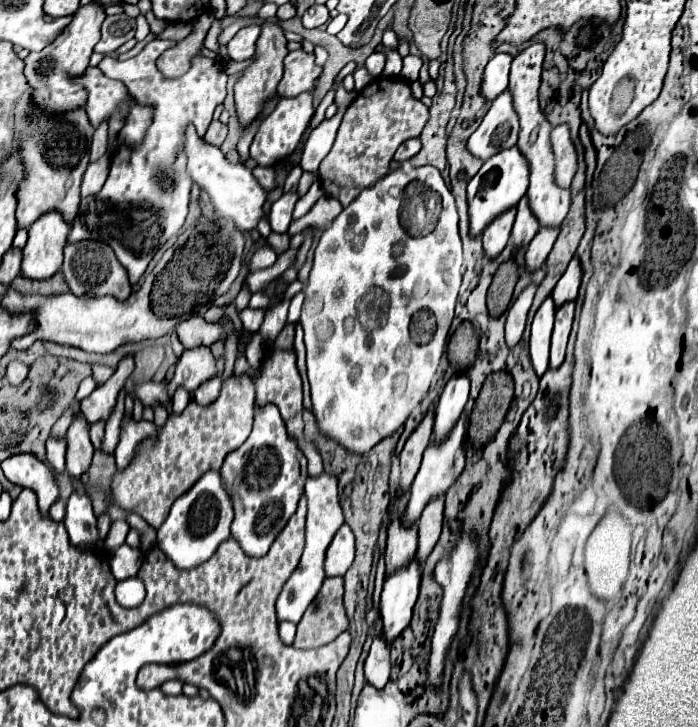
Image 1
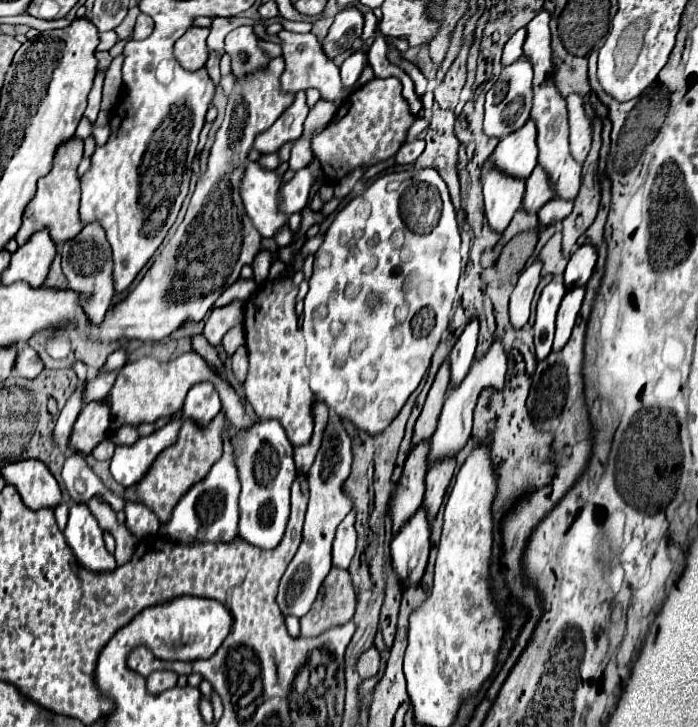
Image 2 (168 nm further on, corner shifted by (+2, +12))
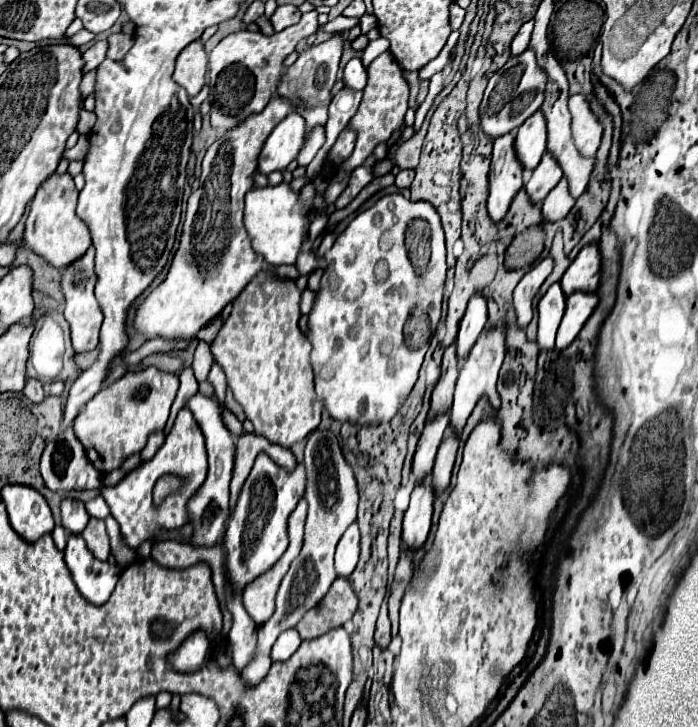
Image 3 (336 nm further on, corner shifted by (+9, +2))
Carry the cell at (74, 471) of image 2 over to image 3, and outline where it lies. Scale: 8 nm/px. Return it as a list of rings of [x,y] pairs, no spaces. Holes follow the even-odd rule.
[[[77,500],[61,502],[61,518],[63,518],[63,528],[69,534],[81,534],[89,522],[89,514],[83,502],[77,502]]]

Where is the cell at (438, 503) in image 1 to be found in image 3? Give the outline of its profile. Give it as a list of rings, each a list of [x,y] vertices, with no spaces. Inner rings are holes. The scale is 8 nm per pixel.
[[[447,432],[443,442],[441,442],[441,446],[439,446],[439,452],[437,452],[437,458],[435,458],[435,466],[433,466],[433,472],[431,472],[433,486],[435,486],[437,492],[441,492],[443,488],[449,486],[457,448],[459,448],[459,436]]]

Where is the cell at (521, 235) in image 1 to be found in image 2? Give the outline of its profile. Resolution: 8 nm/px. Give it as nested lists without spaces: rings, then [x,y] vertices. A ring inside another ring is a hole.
[[[540,166],[534,168],[532,176],[528,176],[526,180],[526,192],[524,192],[524,200],[522,200],[522,208],[530,214],[536,214],[548,200],[552,200],[552,188],[548,182],[548,176],[544,174],[544,170]]]

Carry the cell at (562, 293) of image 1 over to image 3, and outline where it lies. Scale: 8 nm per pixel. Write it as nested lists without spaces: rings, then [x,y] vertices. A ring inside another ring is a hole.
[[[587,244],[563,274],[561,286],[565,294],[577,290],[595,292],[599,280],[601,280],[601,252],[597,244]]]

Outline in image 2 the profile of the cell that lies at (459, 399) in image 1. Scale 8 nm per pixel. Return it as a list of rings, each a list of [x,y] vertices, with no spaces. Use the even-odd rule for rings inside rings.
[[[472,320],[462,336],[458,338],[456,346],[450,352],[450,388],[456,388],[460,380],[468,374],[468,368],[472,366],[474,360],[474,350],[476,350],[476,340],[478,340],[478,320]]]

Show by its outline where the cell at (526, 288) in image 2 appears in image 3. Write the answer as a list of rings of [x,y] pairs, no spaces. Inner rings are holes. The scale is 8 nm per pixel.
[[[547,256],[535,268],[531,268],[521,278],[521,282],[517,284],[515,294],[513,294],[513,304],[515,304],[515,312],[517,312],[517,324],[521,328],[527,328],[527,324],[531,322],[531,318],[533,318],[533,298],[551,272],[553,272],[553,258]]]

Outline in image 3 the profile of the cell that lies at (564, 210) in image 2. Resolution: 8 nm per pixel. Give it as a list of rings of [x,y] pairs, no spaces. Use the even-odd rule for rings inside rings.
[[[561,178],[561,182],[549,192],[549,196],[543,202],[543,216],[545,220],[563,220],[569,210],[573,208],[575,198],[569,194],[567,178]]]

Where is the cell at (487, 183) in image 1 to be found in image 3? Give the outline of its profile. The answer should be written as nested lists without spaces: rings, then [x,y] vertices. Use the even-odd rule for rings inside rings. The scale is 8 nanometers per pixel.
[[[537,110],[537,114],[533,114],[533,118],[529,118],[529,122],[519,128],[515,150],[519,162],[525,168],[533,170],[539,164],[541,156],[545,154],[545,116],[541,110]]]

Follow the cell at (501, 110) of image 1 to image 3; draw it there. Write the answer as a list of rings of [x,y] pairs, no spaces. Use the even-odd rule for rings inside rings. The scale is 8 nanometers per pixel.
[[[527,48],[523,54],[511,56],[489,78],[489,86],[481,102],[481,126],[485,134],[497,138],[501,134],[515,132],[531,114],[535,114],[541,108],[541,102],[545,100],[545,86],[547,86],[545,70],[537,66],[537,58],[531,48]]]

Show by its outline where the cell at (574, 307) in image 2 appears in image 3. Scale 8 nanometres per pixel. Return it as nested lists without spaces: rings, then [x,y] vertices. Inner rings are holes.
[[[573,292],[571,296],[567,296],[567,310],[557,332],[555,350],[567,348],[577,338],[581,326],[585,326],[589,314],[593,314],[593,310],[597,308],[597,302],[599,296],[595,292]]]

